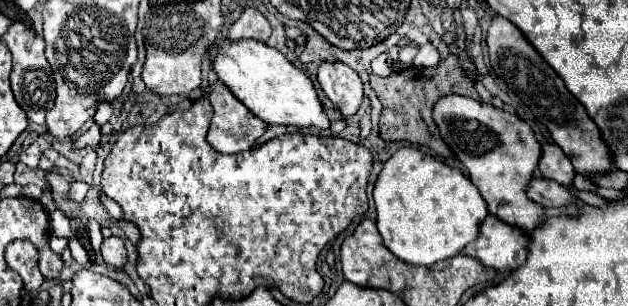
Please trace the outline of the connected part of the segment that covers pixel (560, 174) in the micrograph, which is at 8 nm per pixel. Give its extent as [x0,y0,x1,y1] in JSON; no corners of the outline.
[539,143,575,187]

